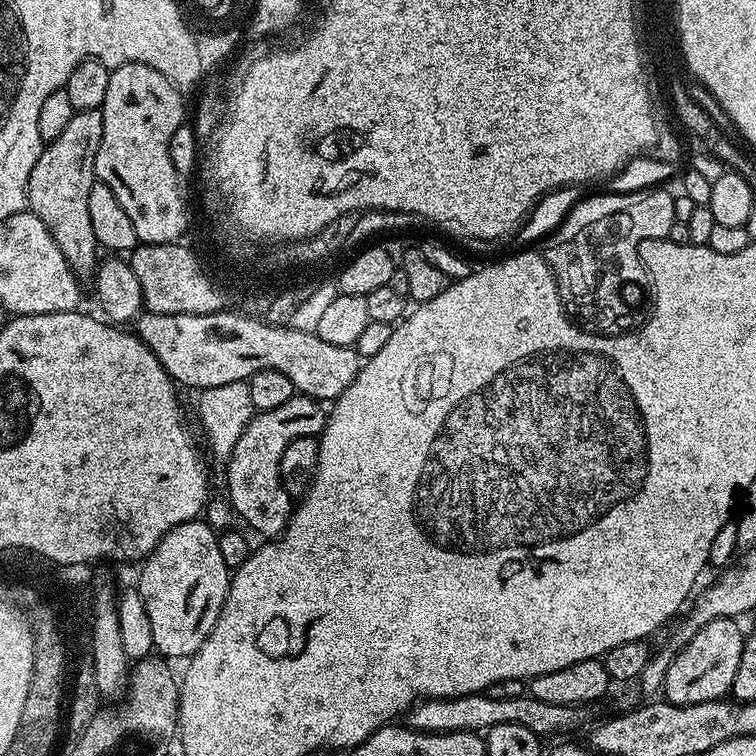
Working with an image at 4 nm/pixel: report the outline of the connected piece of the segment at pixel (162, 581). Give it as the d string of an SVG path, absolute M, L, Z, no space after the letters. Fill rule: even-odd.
M204 518L182 522L139 565L138 591L150 617L153 649L161 657L190 658L214 630L228 593L230 569L218 550L218 532Z

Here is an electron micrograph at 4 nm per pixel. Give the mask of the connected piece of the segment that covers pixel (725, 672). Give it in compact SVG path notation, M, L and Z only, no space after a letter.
M715 620L698 630L694 638L681 652L676 653L672 659L672 665L666 670L666 678L662 689L663 699L669 704L697 704L698 702L710 702L727 697L732 690L734 674L738 670L738 658L742 658L744 649L745 629L739 628L736 620Z

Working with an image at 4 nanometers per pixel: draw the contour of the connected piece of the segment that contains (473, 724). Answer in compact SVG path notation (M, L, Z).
M487 693L462 695L456 699L423 700L413 705L406 714L409 727L422 732L487 732L494 725L516 724L526 726L532 733L546 738L548 734L578 727L584 720L581 707L566 707L541 702L530 694L512 699L492 699Z

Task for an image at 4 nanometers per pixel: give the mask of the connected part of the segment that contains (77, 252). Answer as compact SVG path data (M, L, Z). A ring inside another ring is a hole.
M100 108L94 110L73 111L66 130L58 134L58 138L47 141L41 147L38 162L34 162L34 170L30 170L28 183L27 211L33 212L44 223L46 230L50 230L50 238L58 242L58 250L70 266L70 270L77 278L91 277L96 271L98 263L98 245L96 242L96 222L94 219L94 189L98 183L96 178L96 155L98 146L102 142L102 122L104 114Z

